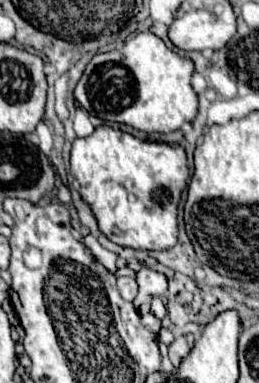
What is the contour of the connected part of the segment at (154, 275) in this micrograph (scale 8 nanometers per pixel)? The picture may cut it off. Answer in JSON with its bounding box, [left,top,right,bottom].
[133,268,167,312]

